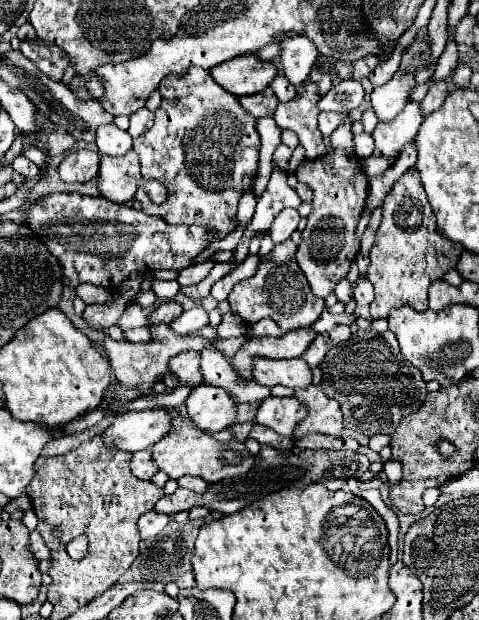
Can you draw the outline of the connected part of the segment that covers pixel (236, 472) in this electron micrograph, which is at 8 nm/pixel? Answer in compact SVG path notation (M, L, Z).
M170 409L174 415L174 427L170 431L170 437L164 437L152 447L154 463L164 471L170 479L180 479L182 475L194 475L202 477L208 483L216 483L228 477L240 477L246 475L254 467L254 455L246 449L244 443L238 439L232 439L228 443L212 439L208 433L204 433L198 427L192 427L192 423L186 417L180 417L174 409Z

